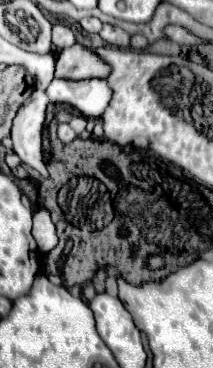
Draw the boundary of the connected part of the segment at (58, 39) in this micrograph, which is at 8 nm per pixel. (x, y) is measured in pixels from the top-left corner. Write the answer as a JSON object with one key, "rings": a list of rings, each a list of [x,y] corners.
{"rings":[[[56,23],[52,27],[52,43],[58,51],[62,51],[66,47],[72,47],[76,43],[76,39],[74,39],[74,33],[70,31],[70,27],[66,27],[62,23]]]}

